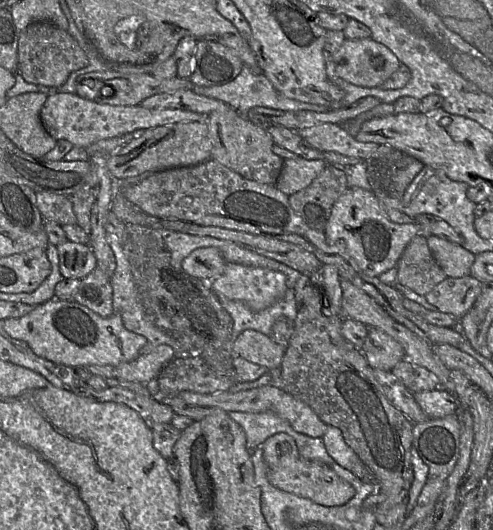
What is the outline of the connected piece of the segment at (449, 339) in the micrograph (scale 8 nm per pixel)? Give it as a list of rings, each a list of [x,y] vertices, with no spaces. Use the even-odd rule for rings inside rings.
[[[209,159],[195,166],[176,167],[154,172],[139,183],[125,187],[122,193],[142,211],[153,216],[175,218],[203,226],[214,226],[259,236],[272,237],[300,246],[314,254],[322,264],[335,266],[341,278],[347,279],[354,286],[372,297],[395,321],[408,328],[418,337],[427,341],[431,346],[449,344],[458,348],[465,339],[459,329],[431,324],[422,316],[406,309],[403,305],[404,296],[394,286],[382,283],[378,277],[367,276],[347,253],[343,242],[329,244],[325,232],[308,227],[290,206],[289,196],[280,191],[275,185],[262,184],[246,179],[218,161]]]

